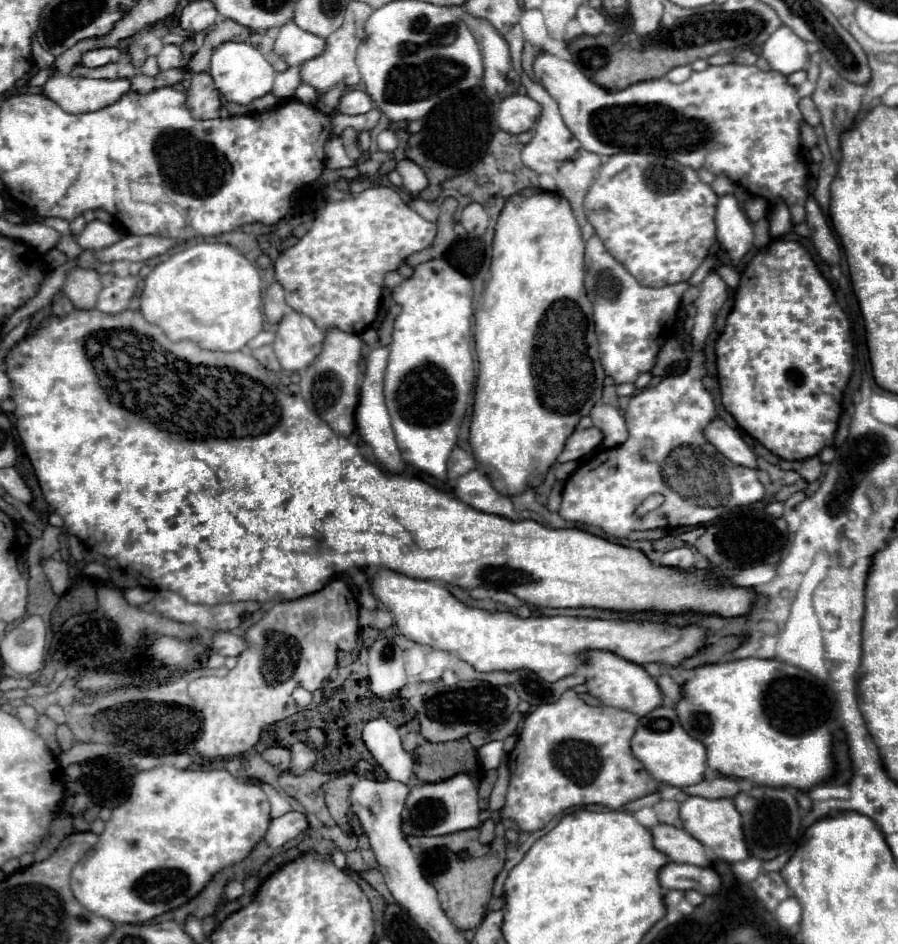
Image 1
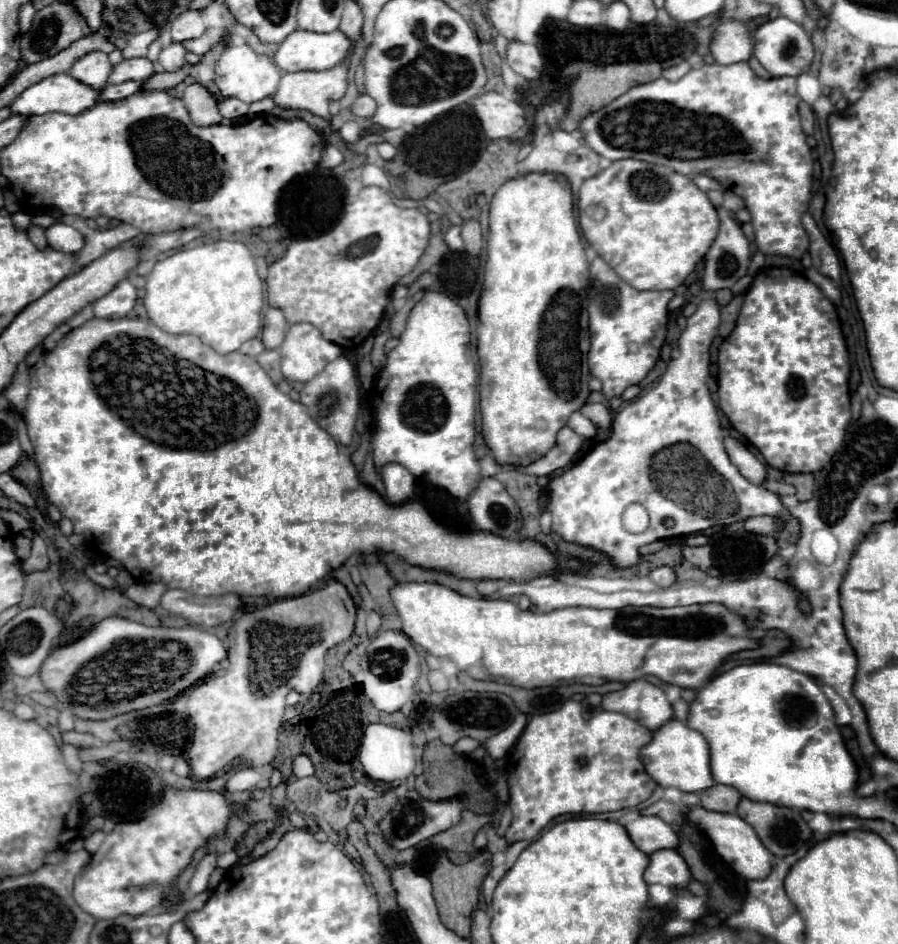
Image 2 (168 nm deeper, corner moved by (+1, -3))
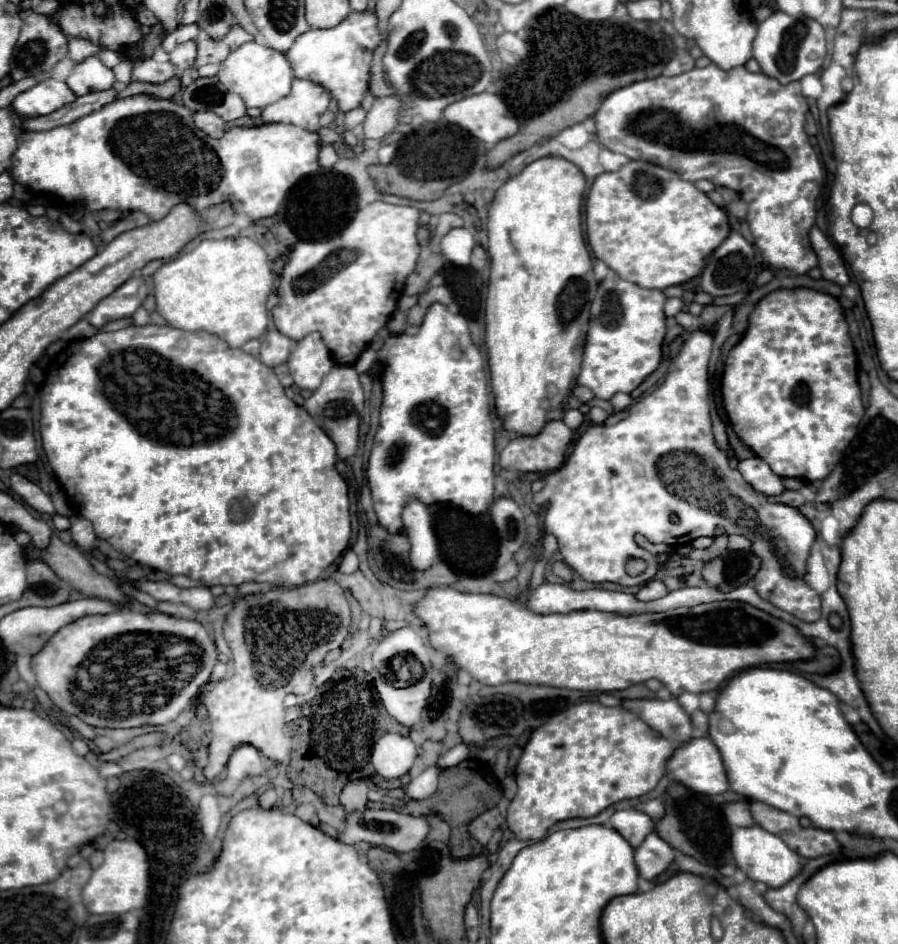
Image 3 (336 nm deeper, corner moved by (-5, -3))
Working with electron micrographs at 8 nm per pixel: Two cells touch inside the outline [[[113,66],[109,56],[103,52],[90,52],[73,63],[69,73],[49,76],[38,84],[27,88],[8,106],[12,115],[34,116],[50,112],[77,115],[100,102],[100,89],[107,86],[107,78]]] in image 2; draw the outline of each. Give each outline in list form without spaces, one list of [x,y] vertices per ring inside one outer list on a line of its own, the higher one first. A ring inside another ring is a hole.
[[[95,51],[74,62],[68,74],[83,84],[102,89],[107,86],[107,78],[112,69],[109,56],[103,52]]]
[[[65,73],[49,76],[49,78],[41,80],[38,84],[27,88],[8,108],[11,110],[12,115],[25,117],[50,112],[77,115],[89,110],[89,108],[93,108],[98,102],[100,102],[100,89],[83,84],[83,82],[73,78],[71,74]]]

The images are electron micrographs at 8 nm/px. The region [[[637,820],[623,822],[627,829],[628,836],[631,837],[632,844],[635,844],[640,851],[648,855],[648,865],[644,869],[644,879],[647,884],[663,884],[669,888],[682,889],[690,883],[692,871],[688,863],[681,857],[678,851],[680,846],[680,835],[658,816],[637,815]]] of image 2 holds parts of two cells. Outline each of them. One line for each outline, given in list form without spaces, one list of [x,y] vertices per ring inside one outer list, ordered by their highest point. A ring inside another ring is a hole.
[[[637,815],[637,820],[623,822],[631,837],[632,844],[635,844],[640,851],[650,855],[659,849],[674,849],[678,851],[680,846],[680,835],[658,816]]]
[[[659,849],[648,855],[648,865],[644,869],[647,884],[663,884],[669,888],[682,889],[690,883],[692,871],[688,863],[674,849]]]

